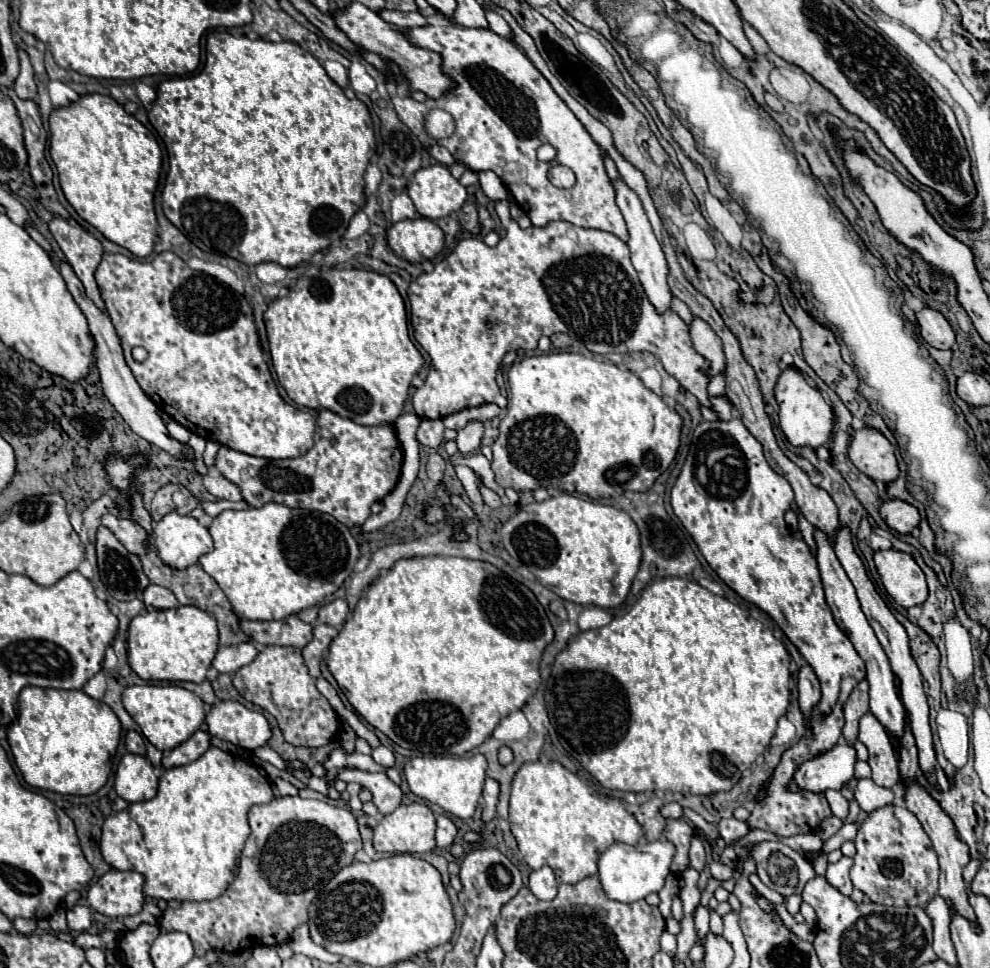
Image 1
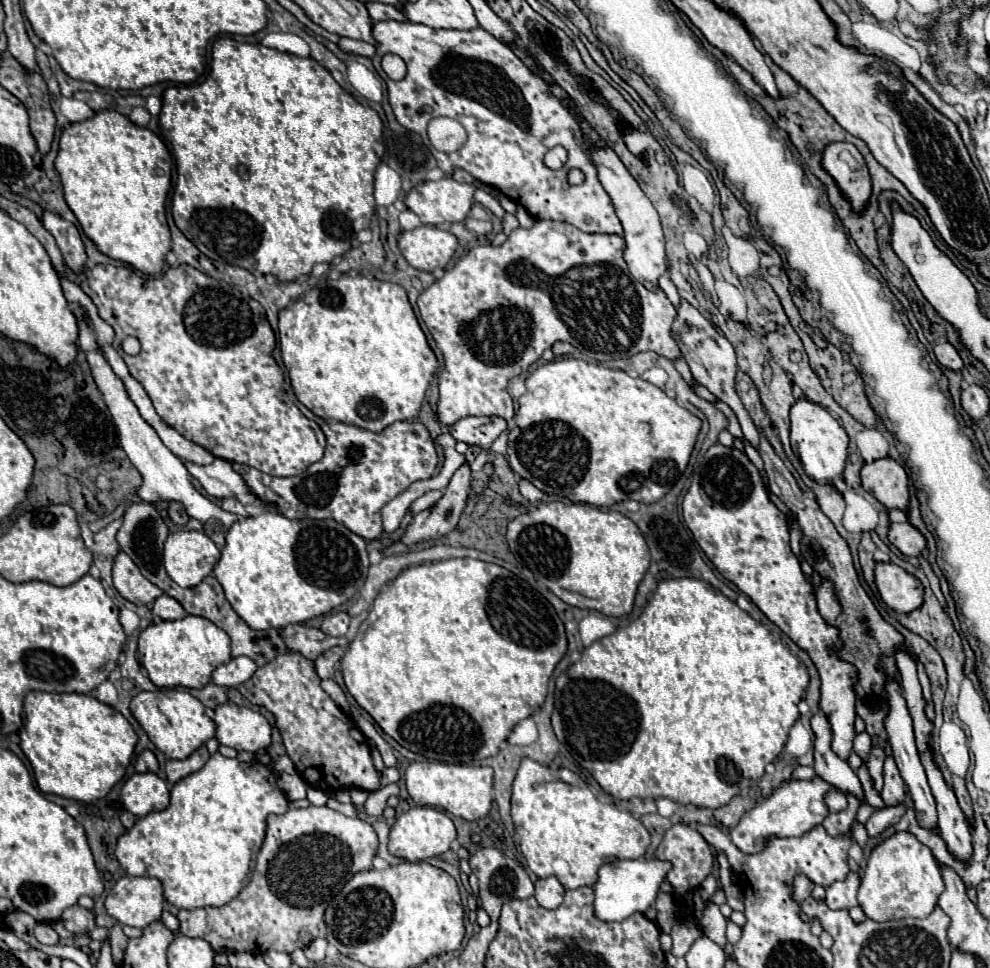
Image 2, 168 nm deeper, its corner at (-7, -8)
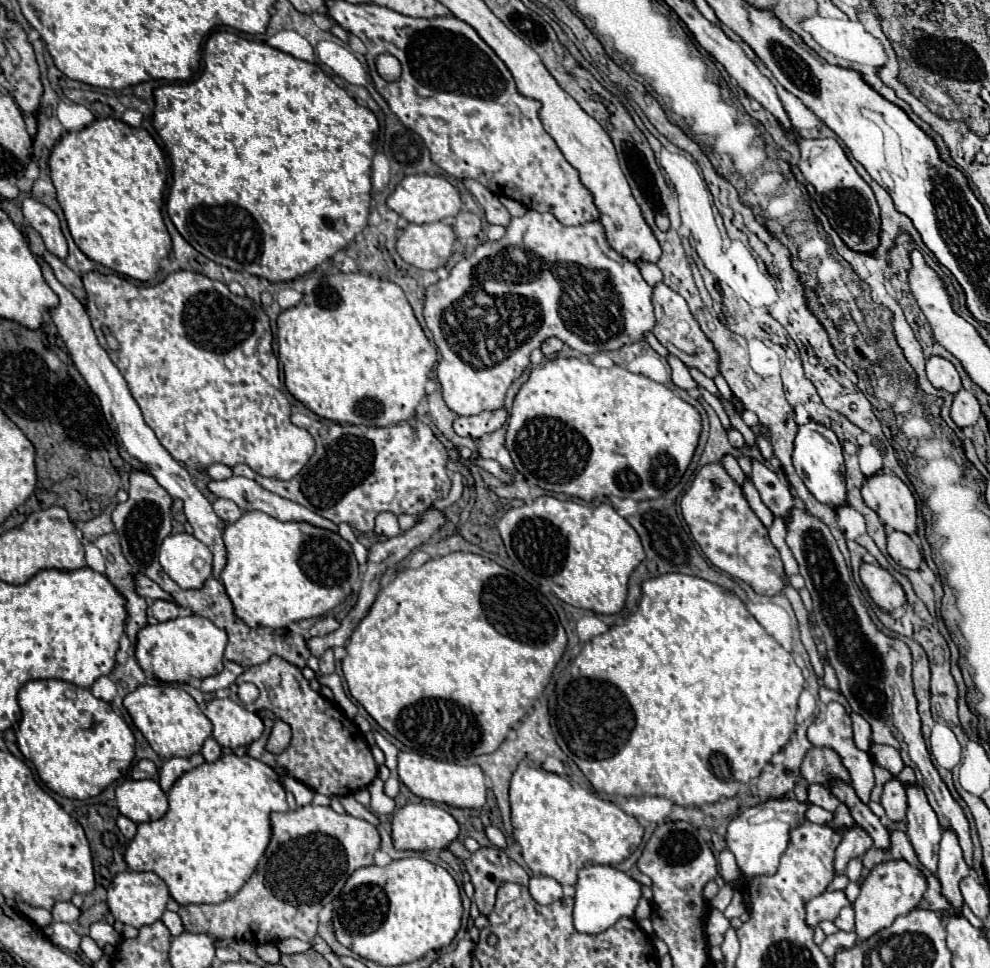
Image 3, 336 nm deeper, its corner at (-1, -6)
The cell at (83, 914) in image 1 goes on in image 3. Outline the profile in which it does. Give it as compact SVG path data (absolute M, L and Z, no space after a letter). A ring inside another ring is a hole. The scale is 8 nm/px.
M58 902L52 908L52 916L54 922L66 922L66 924L74 924L80 918L80 908L76 908L72 902Z

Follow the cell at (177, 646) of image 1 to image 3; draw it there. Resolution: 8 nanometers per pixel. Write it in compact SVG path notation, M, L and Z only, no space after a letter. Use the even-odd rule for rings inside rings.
M184 616L166 622L158 622L154 626L144 626L138 632L136 642L136 660L144 672L154 674L160 682L168 684L184 684L192 678L214 676L222 670L224 664L224 646L226 632L216 628L208 618L202 616Z

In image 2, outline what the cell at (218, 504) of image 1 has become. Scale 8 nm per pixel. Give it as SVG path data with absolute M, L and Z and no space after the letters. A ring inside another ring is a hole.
M78 306L74 310L74 316L78 320L78 346L80 350L86 354L86 360L90 364L90 370L92 370L92 378L108 406L108 412L112 414L114 418L114 424L118 426L118 434L120 434L120 446L124 448L128 460L138 468L138 472L142 474L142 486L136 490L136 496L144 502L160 502L160 500L166 500L166 502L172 502L172 500L178 500L186 506L186 512L190 518L196 518L202 526L204 526L204 534L218 546L222 548L224 546L224 538L226 538L226 532L228 528L238 520L236 514L230 514L230 512L224 512L218 504L210 502L204 494L200 494L192 482L190 482L190 472L186 470L184 462L172 454L160 440L160 436L156 434L156 430L140 416L138 408L134 406L134 402L130 400L122 380L112 372L104 352L100 350L98 342L96 342L96 336L94 336L94 330L92 330L92 324L88 322L88 316L86 316L86 308Z

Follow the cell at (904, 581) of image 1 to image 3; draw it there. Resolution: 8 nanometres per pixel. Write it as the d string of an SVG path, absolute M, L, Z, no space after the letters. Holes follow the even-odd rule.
M862 564L860 566L860 580L866 586L872 600L886 612L892 612L906 604L906 594L900 582L884 570L880 564Z

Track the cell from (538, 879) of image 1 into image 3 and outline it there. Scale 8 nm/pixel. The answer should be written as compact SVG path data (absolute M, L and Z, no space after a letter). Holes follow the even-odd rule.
M532 876L528 888L538 904L552 904L562 898L562 886L548 876Z

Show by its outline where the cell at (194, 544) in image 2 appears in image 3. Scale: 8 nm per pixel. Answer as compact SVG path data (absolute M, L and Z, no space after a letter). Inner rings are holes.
M170 534L160 546L160 566L180 588L202 588L204 580L212 574L212 552L192 534Z

